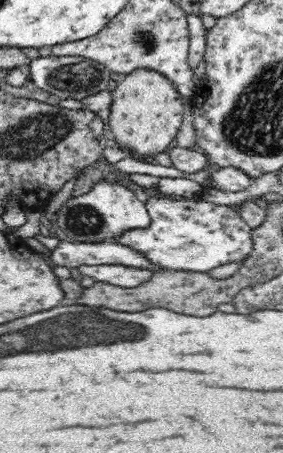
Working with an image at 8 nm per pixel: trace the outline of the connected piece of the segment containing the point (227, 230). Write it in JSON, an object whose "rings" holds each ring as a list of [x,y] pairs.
{"rings":[[[157,191],[147,196],[144,206],[150,217],[147,227],[123,230],[111,242],[129,247],[157,268],[208,273],[224,263],[240,263],[251,254],[252,227],[241,217],[237,205],[220,206],[207,200],[203,192],[183,197]]]}

